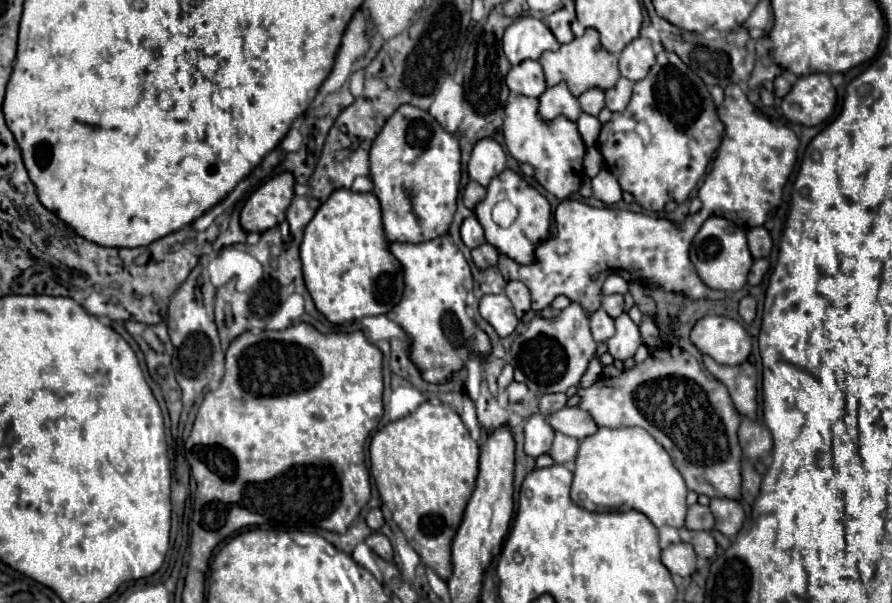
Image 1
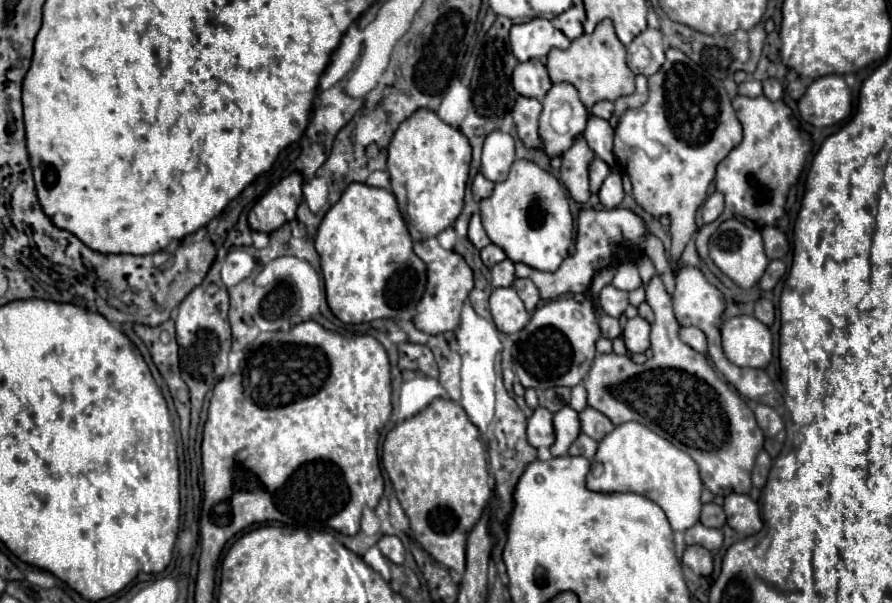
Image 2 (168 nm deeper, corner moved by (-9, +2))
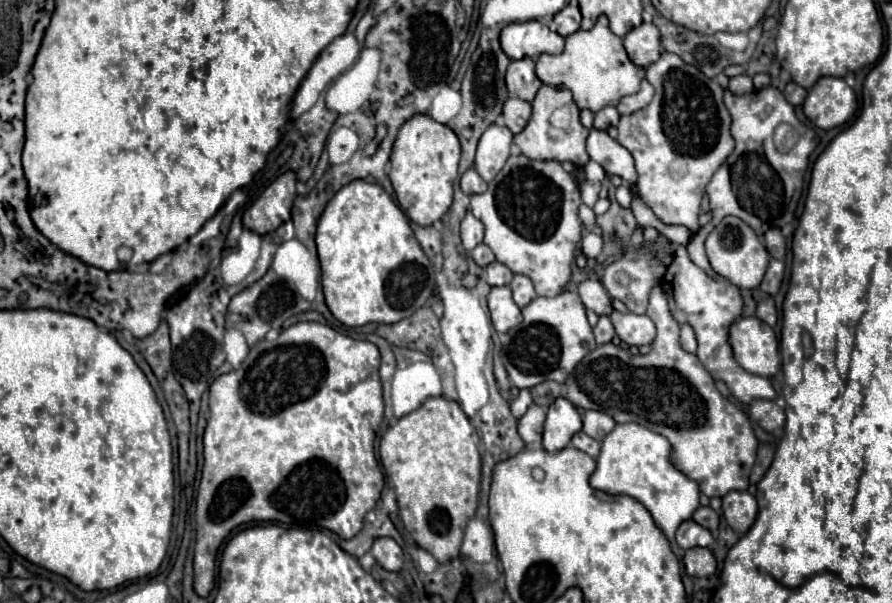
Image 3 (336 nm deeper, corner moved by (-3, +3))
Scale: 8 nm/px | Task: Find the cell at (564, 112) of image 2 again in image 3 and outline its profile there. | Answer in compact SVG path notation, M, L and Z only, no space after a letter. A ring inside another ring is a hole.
M542 85L532 101L532 115L528 125L514 135L514 143L520 147L522 155L530 159L552 159L552 161L572 161L576 165L586 165L590 161L586 153L586 137L590 129L580 123L580 109L576 107L572 93L566 89L556 89L550 85Z

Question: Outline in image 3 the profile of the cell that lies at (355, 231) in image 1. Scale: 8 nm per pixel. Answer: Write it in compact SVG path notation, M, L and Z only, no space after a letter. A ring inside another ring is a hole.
M358 179L344 185L326 205L315 242L326 305L340 323L348 327L398 323L428 305L436 287L434 267L416 241L406 215L378 183Z

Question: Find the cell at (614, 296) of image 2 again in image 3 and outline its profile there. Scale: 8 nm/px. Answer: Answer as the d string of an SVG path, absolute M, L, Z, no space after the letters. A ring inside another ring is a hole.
M586 279L586 281L578 283L578 295L580 295L584 307L592 309L596 315L612 313L612 299L600 281Z

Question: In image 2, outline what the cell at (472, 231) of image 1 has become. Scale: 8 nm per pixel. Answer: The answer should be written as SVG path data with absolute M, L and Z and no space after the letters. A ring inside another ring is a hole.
M474 214L474 216L470 218L470 224L468 224L468 238L472 240L472 244L474 244L478 250L490 244L490 238L488 238L484 226L482 226L480 214Z

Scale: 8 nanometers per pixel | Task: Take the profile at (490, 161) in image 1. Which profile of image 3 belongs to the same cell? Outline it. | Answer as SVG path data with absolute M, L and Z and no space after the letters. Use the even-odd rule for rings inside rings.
M494 123L490 125L490 129L486 129L486 133L482 133L476 151L474 169L480 173L484 181L492 181L498 175L498 171L504 167L510 155L510 143L512 143L512 133L502 125Z

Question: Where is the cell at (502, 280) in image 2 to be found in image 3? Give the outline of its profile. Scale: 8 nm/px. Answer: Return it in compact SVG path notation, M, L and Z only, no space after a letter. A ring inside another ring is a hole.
M494 261L494 263L490 263L486 267L486 277L488 277L488 283L490 285L508 285L512 281L514 273L506 265Z

